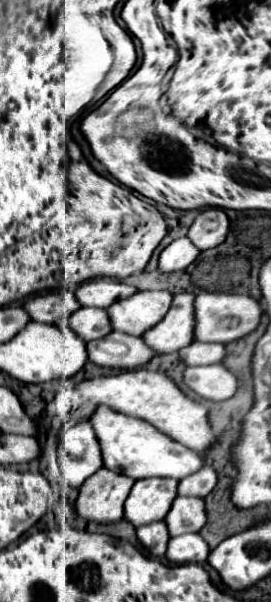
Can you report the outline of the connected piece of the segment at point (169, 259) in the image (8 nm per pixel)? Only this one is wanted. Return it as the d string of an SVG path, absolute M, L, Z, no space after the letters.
M187 237L175 239L171 245L167 245L161 251L161 255L159 255L159 271L163 271L163 273L181 271L189 263L193 263L197 255L199 255L199 249L195 245L191 245L191 241Z

